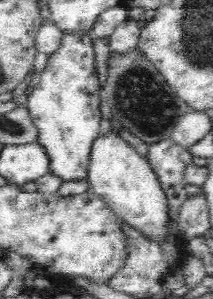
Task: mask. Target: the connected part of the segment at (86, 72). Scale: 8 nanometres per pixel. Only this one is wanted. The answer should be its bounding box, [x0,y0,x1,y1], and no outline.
[25,32,102,181]

